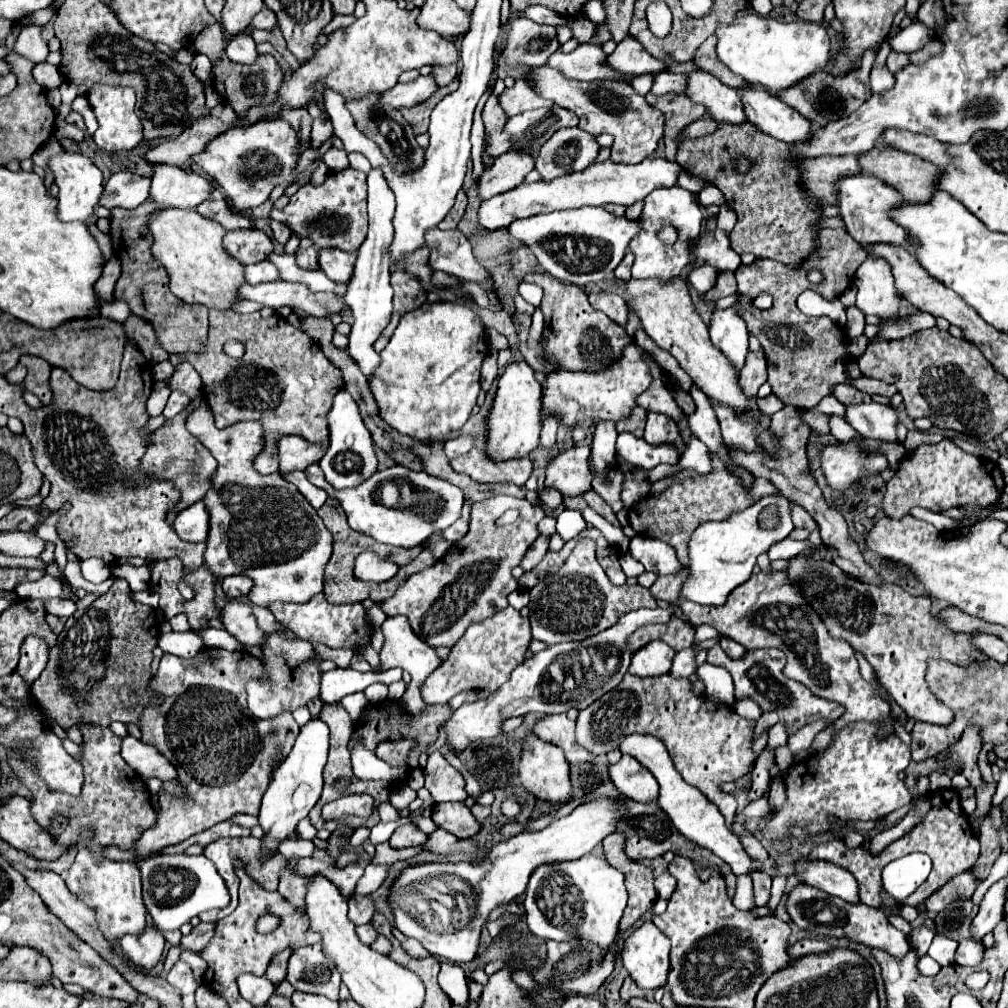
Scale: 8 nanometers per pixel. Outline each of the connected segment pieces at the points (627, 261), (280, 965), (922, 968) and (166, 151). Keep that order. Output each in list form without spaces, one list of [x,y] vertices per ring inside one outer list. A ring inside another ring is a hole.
[[[627,252],[625,258],[621,260],[621,264],[615,268],[615,276],[621,280],[629,280],[631,278],[631,264],[633,264],[633,254]]]
[[[287,948],[285,952],[279,952],[277,956],[273,956],[273,960],[271,960],[271,964],[269,964],[267,972],[265,972],[265,978],[267,978],[271,984],[279,986],[279,984],[285,980],[289,956],[291,956],[291,950],[289,950],[289,948]]]
[[[923,956],[923,958],[919,960],[919,972],[921,972],[921,974],[933,976],[933,974],[937,974],[939,970],[941,970],[941,966],[939,966],[937,962],[931,962],[929,956]]]
[[[199,116],[179,138],[151,148],[145,160],[151,164],[165,162],[165,164],[183,166],[193,154],[203,152],[215,136],[221,136],[221,132],[227,132],[227,130],[229,126],[215,116]]]

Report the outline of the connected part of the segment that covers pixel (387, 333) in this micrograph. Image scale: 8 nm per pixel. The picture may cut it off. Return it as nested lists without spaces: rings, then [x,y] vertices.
[[[393,272],[391,274],[391,286],[395,290],[395,296],[393,296],[393,316],[391,316],[391,322],[387,324],[387,328],[377,338],[377,342],[373,344],[373,348],[377,352],[381,352],[385,348],[385,344],[393,336],[401,316],[405,312],[409,312],[413,308],[419,308],[421,304],[427,302],[427,292],[423,290],[419,278],[415,278],[415,276],[407,274],[407,272]]]

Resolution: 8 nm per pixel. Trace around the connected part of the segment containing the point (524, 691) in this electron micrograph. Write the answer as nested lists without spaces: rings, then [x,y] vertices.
[[[637,610],[625,614],[617,626],[607,628],[583,642],[565,642],[555,644],[519,664],[513,672],[509,682],[505,682],[497,692],[489,694],[485,700],[477,700],[473,704],[463,704],[453,712],[453,716],[445,722],[447,742],[455,752],[461,752],[469,742],[477,738],[491,738],[501,732],[501,722],[511,716],[523,716],[527,712],[535,714],[559,714],[567,712],[569,708],[583,710],[593,704],[601,694],[617,688],[623,680],[629,664],[631,652],[627,650],[627,636],[643,626],[643,624],[657,624],[669,622],[673,610]]]

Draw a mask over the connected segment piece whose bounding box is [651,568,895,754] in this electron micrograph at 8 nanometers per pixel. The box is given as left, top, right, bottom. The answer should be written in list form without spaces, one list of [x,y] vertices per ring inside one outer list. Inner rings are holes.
[[[683,568],[677,574],[659,576],[651,586],[653,596],[657,600],[677,604],[677,608],[691,620],[693,626],[709,624],[721,636],[739,642],[747,650],[757,650],[757,648],[787,650],[789,672],[785,672],[785,676],[805,684],[815,696],[839,702],[845,708],[843,718],[839,718],[839,726],[827,726],[815,736],[811,744],[811,754],[825,750],[833,742],[835,734],[853,722],[877,722],[879,724],[877,740],[883,740],[889,734],[893,734],[895,720],[891,718],[889,702],[881,700],[871,688],[871,684],[861,678],[855,652],[849,648],[849,644],[845,644],[843,640],[833,640],[825,632],[821,618],[811,610],[811,606],[797,592],[797,588],[787,584],[783,570],[781,572],[771,570],[771,574],[765,572],[753,574],[745,584],[737,586],[727,596],[727,602],[721,606],[701,606],[681,598],[681,588],[687,578],[689,578],[689,568]]]

